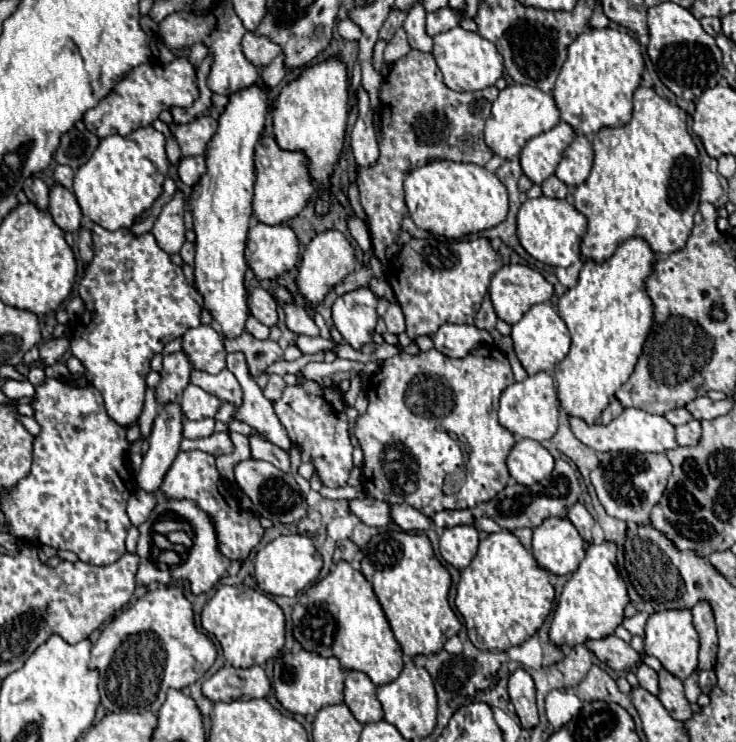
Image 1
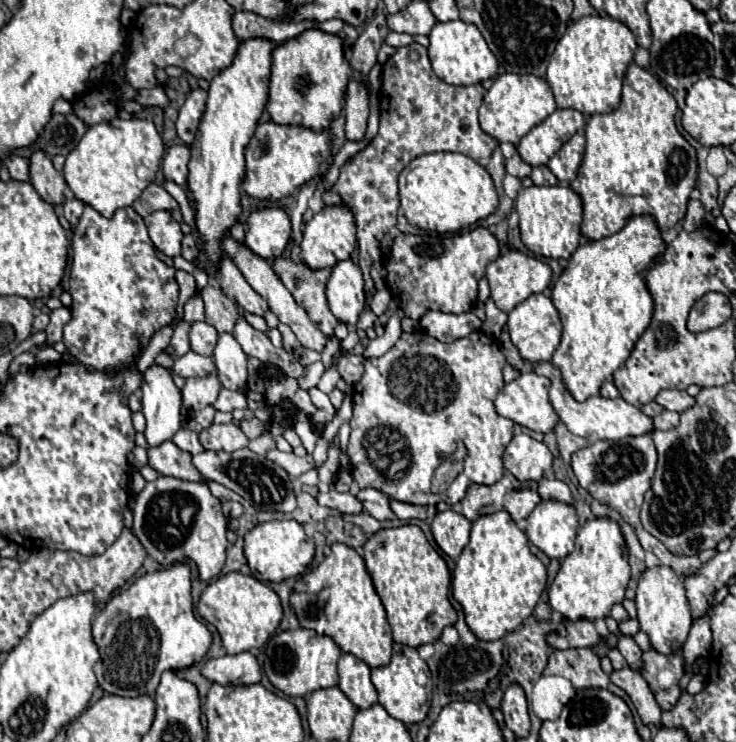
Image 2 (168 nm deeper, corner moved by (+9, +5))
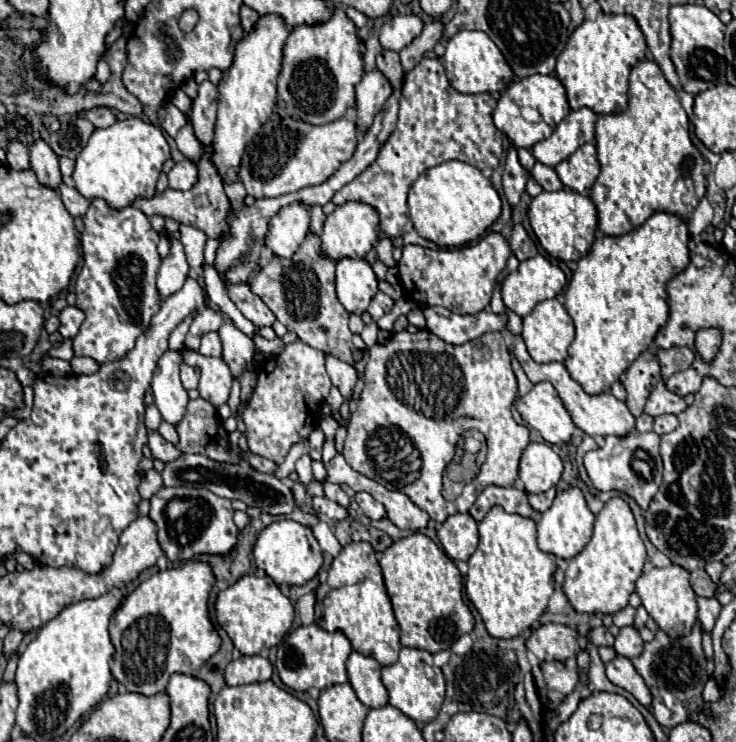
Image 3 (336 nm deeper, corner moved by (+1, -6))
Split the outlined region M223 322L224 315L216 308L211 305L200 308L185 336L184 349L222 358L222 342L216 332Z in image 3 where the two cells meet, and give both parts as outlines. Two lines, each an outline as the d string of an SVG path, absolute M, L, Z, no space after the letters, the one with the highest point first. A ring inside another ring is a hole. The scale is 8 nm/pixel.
M203 306L199 309L199 313L193 319L190 329L184 340L184 349L198 352L200 349L200 342L203 335L209 332L217 332L224 322L224 315L216 308L210 306Z
M209 332L203 335L198 352L207 357L222 358L222 342L221 338L219 338L219 334L216 332Z

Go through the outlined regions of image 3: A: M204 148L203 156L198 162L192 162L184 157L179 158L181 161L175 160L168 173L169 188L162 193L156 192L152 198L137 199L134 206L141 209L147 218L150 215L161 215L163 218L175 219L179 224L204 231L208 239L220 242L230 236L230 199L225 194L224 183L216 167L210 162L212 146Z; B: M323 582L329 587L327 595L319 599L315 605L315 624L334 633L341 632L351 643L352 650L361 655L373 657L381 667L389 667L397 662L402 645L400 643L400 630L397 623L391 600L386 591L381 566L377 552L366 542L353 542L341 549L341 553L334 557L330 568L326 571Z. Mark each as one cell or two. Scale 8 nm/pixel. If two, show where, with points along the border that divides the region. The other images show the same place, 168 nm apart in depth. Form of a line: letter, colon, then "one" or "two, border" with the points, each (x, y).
A: two, border (196, 162), (197, 180), (187, 190), (169, 188)
B: one

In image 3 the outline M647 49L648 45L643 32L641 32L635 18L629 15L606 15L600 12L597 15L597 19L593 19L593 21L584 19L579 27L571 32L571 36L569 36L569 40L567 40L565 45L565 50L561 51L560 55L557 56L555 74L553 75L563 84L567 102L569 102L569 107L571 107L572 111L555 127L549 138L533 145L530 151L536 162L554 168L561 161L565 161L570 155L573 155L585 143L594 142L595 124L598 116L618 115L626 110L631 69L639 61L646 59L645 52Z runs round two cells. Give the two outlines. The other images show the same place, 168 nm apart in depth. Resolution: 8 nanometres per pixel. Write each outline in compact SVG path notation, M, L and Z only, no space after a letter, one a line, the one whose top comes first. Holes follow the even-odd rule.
M600 12L597 19L589 21L584 19L579 27L575 28L569 36L565 45L565 50L557 56L554 76L561 81L566 92L567 102L572 111L579 109L590 109L597 116L601 115L618 115L626 110L628 105L628 85L631 69L644 61L645 52L648 45L645 36L635 18L629 15L606 15Z
M587 108L569 112L549 138L533 145L531 154L536 162L554 168L585 143L594 142L597 120L597 114Z

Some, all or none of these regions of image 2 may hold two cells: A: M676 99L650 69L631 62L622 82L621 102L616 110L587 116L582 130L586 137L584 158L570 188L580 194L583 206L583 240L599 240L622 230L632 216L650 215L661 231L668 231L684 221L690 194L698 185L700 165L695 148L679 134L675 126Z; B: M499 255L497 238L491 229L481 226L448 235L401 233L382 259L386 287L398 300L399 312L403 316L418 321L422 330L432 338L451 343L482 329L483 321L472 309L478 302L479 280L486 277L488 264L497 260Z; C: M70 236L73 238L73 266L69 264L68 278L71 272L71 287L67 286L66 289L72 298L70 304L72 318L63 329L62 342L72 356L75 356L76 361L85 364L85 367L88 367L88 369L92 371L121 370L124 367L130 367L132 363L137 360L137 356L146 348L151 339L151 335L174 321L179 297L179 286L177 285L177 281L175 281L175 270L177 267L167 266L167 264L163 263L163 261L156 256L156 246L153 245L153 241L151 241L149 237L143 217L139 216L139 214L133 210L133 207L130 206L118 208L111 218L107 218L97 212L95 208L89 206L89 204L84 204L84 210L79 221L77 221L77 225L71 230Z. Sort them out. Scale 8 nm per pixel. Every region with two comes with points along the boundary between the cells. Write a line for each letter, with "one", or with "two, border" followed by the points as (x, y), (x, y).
A: one
B: two, border (471, 311), (453, 313), (439, 309), (429, 309), (417, 320)
C: one

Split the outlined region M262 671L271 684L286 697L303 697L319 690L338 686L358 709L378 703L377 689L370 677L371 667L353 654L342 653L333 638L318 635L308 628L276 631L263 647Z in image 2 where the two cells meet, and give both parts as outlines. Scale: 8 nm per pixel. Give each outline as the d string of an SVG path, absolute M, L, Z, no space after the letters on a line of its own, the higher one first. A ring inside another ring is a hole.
M295 628L295 630L276 631L263 647L264 660L262 671L271 684L280 690L286 697L303 697L319 690L338 686L338 660L341 657L341 648L333 638L318 635L308 628Z
M341 653L338 660L338 687L358 709L378 703L377 689L370 677L371 667L353 654Z

